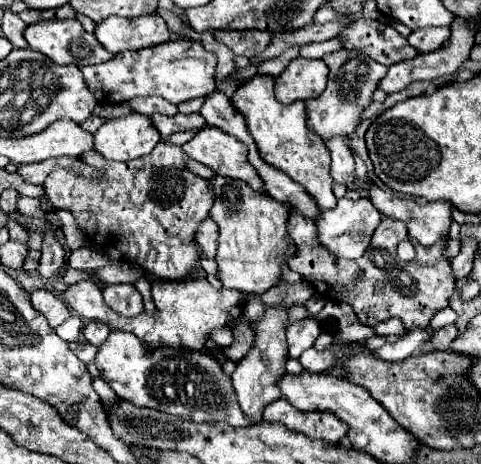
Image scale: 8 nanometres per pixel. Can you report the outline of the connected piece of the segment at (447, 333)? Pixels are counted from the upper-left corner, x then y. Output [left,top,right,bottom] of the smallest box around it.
[428,325,458,351]

